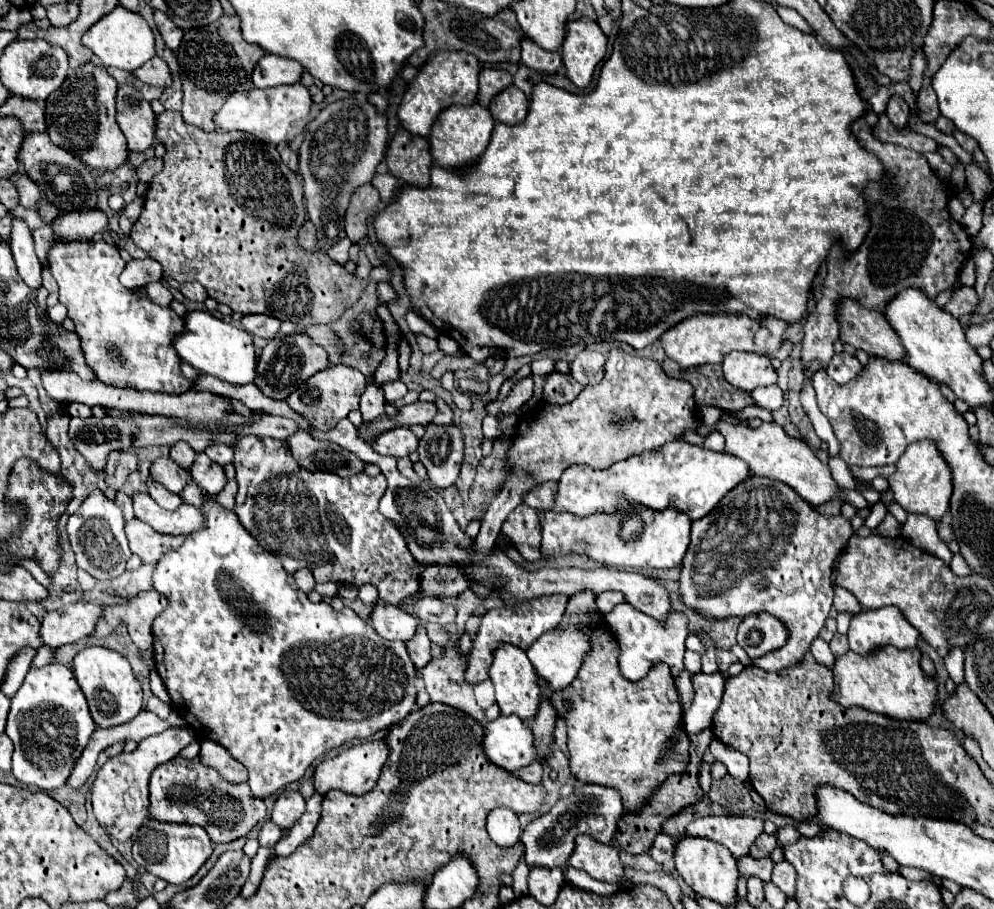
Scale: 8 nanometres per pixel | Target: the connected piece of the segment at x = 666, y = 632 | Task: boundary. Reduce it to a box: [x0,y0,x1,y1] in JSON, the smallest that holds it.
[606,602,688,682]

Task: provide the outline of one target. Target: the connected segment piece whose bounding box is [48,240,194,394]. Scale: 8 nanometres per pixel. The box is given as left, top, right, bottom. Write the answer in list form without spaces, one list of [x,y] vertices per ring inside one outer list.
[[[54,240],[48,250],[48,268],[58,282],[60,302],[76,324],[86,364],[94,370],[96,380],[108,386],[168,394],[188,392],[194,382],[182,376],[182,360],[172,344],[184,330],[184,318],[172,308],[154,304],[140,294],[140,288],[124,288],[118,280],[124,266],[118,248],[104,240]]]

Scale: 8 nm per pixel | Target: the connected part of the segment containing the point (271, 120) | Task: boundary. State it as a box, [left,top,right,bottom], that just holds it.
[214,84,312,144]

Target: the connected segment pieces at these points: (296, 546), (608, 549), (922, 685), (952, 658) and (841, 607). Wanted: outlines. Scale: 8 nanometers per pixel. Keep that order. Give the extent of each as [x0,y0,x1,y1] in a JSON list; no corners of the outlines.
[[234,436,420,606],[522,484,690,568],[832,646,938,720],[946,650,964,684],[834,586,862,614]]

